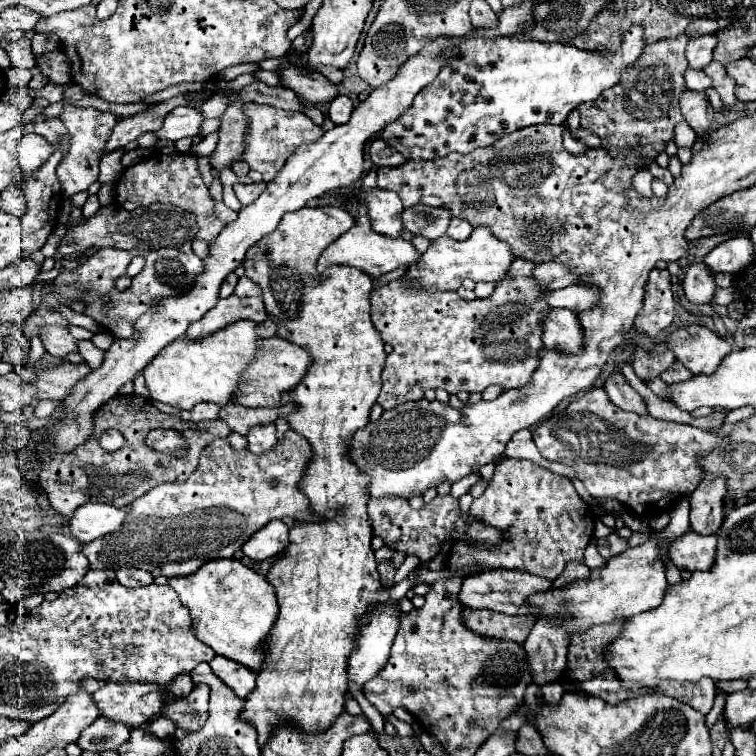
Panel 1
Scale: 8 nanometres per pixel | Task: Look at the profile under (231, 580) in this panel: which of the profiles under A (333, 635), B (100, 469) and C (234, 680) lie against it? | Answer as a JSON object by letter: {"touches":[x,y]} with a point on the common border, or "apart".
{"A":{"touches":[274,624]},"B":"apart","C":{"touches":[238,662]}}

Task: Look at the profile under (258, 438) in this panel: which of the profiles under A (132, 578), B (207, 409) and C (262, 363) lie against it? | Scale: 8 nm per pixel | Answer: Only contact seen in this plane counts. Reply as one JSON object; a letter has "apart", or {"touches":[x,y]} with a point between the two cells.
{"A":"apart","B":"apart","C":"apart"}

